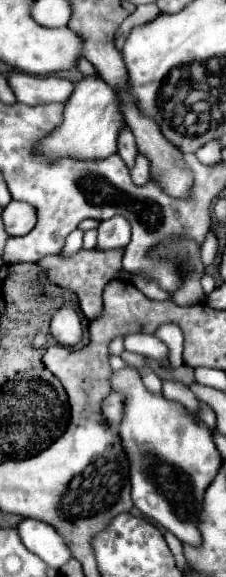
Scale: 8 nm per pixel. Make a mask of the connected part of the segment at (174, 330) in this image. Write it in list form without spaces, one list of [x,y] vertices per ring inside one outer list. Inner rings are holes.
[[[165,324],[161,326],[155,336],[167,344],[169,348],[169,360],[171,360],[171,368],[179,368],[183,364],[181,360],[181,352],[183,352],[183,334],[181,334],[181,328],[175,326],[175,324]]]

